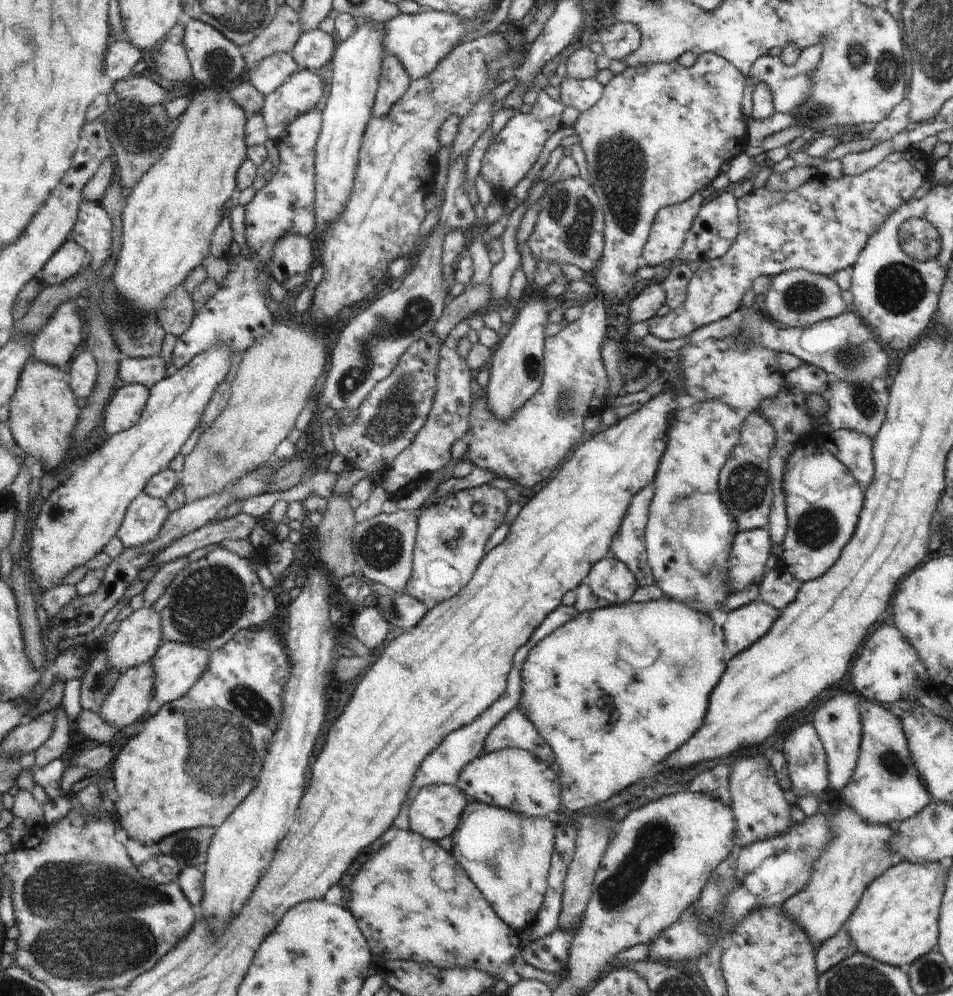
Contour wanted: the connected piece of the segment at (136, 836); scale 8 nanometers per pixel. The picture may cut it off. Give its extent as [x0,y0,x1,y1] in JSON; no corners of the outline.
[109,630,290,847]

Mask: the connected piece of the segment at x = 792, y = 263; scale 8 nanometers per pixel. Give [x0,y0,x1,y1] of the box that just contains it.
[646,148,933,340]

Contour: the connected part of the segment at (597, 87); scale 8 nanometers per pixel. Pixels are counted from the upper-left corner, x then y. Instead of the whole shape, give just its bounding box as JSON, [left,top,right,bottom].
[560,75,604,112]

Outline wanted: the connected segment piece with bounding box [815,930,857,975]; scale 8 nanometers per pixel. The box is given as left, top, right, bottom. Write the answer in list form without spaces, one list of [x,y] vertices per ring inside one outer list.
[[[840,930],[836,936],[824,940],[818,947],[815,954],[815,964],[818,974],[820,975],[822,972],[834,968],[836,964],[856,952],[856,946],[852,944],[852,940],[850,940],[850,936],[846,934],[846,930]]]

